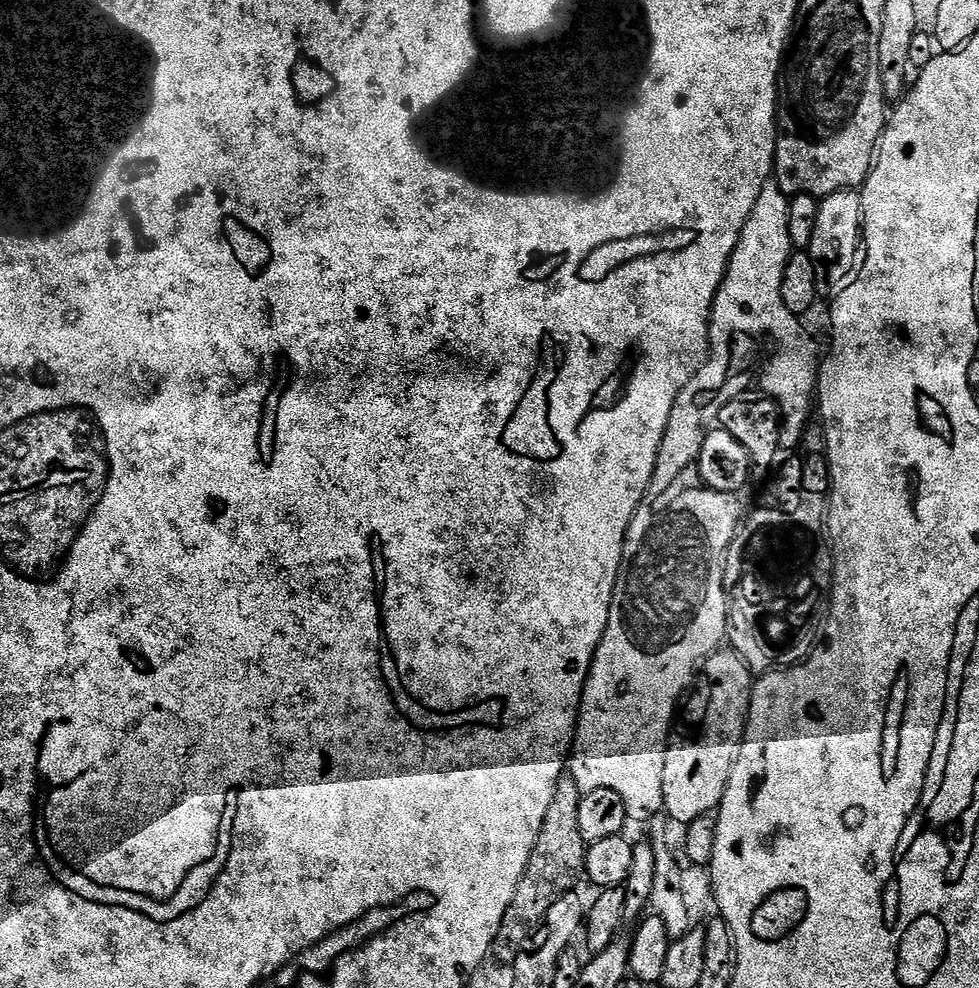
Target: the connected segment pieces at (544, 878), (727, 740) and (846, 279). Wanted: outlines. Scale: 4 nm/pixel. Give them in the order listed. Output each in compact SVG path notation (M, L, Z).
M561 779L554 802L546 812L546 822L538 834L538 842L530 854L528 869L524 871L522 882L514 896L514 902L506 910L506 918L496 935L494 956L501 964L511 965L520 952L525 951L533 943L534 937L540 931L548 916L550 906L562 897L569 895L572 888L585 875L584 863L588 853L588 844L582 838L582 830L578 826L578 808L582 790L575 780Z
M735 650L724 651L713 652L704 661L702 678L694 684L697 700L692 704L692 713L684 721L679 721L678 727L668 738L664 812L672 815L681 826L713 815L719 809L736 759L740 757L740 745L745 741L744 730L748 727L754 673Z
M859 191L835 192L820 200L818 222L814 226L814 238L807 251L814 258L818 278L825 293L835 298L858 277L862 267L864 242L864 197Z

